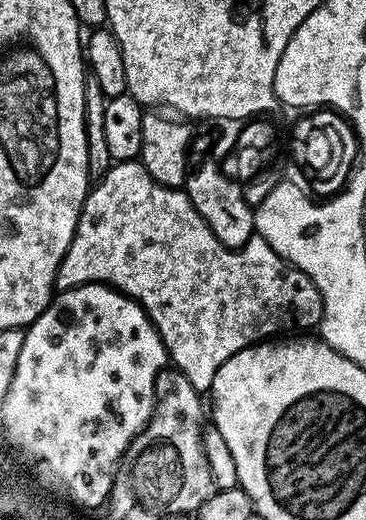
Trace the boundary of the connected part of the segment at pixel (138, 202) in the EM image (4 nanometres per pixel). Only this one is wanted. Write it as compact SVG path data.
M130 159L124 163L112 162L111 168L104 175L98 176L96 183L99 184L96 187L94 184L87 192L87 199L83 203L77 221L77 229L73 233L73 241L57 269L56 288L82 287L85 283L106 283L108 287L114 287L115 290L134 299L135 302L142 305L144 313L157 329L167 350L166 356L173 364L174 370L189 377L189 385L193 385L193 389L197 389L201 393L210 392L213 377L217 377L217 369L221 369L221 365L225 365L225 361L229 361L229 357L233 357L233 353L278 336L280 334L278 331L282 327L300 327L303 330L300 332L303 333L310 332L307 331L310 327L311 330L318 328L319 322L323 320L323 302L317 285L313 285L313 281L304 271L297 269L286 259L282 259L264 239L253 237L243 247L236 248L221 245L221 241L217 241L217 237L213 237L213 229L209 229L209 225L205 225L201 213L197 213L197 209L193 209L193 201L189 201L186 190L161 185L152 177L149 169L145 169L145 165L141 161Z

